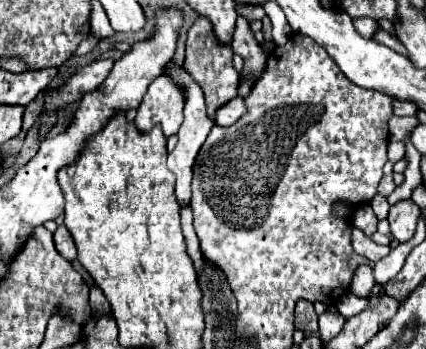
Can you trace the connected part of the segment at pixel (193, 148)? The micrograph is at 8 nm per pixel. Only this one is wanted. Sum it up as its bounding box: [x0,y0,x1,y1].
[163,61,213,207]

